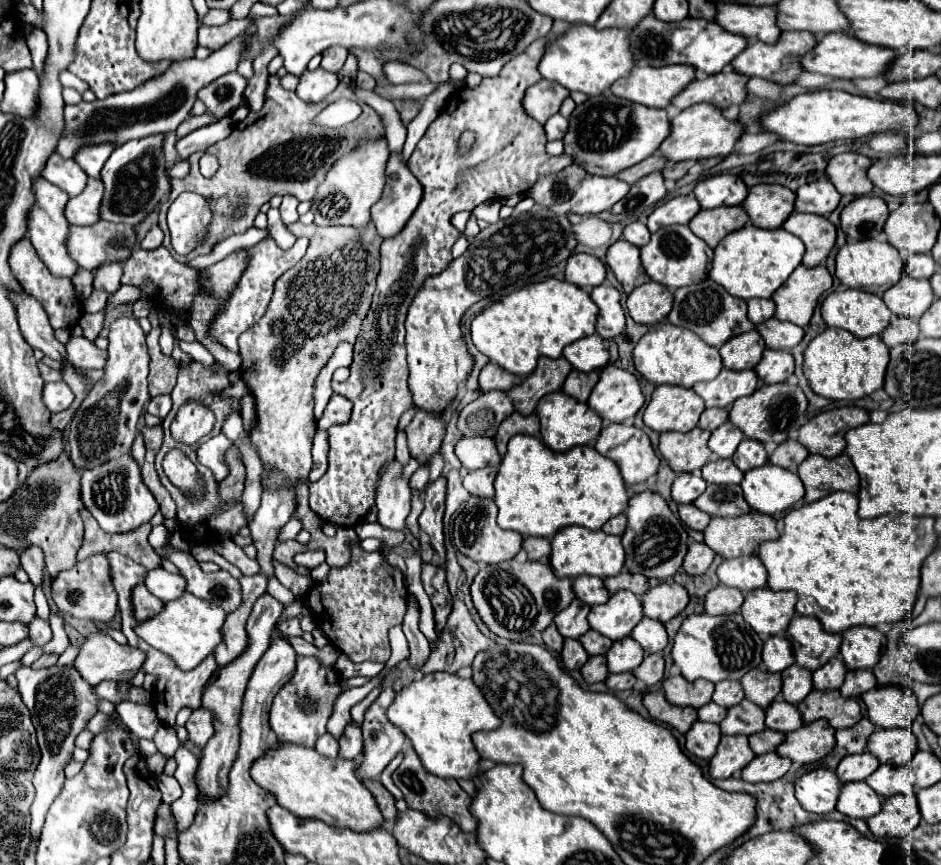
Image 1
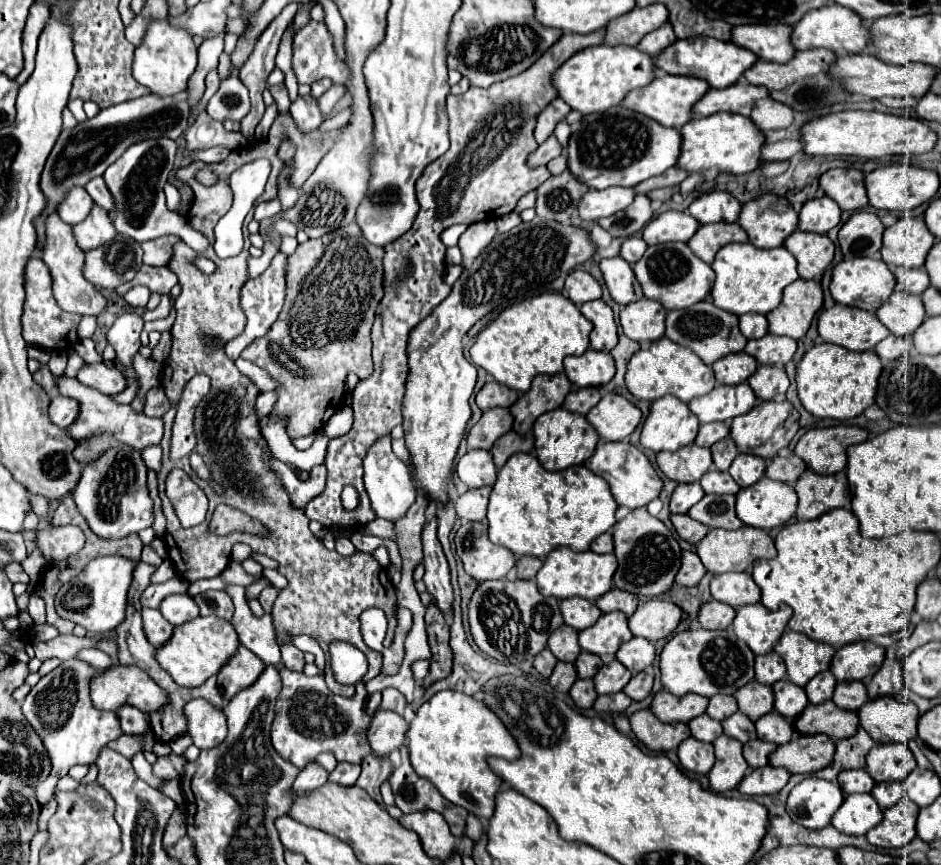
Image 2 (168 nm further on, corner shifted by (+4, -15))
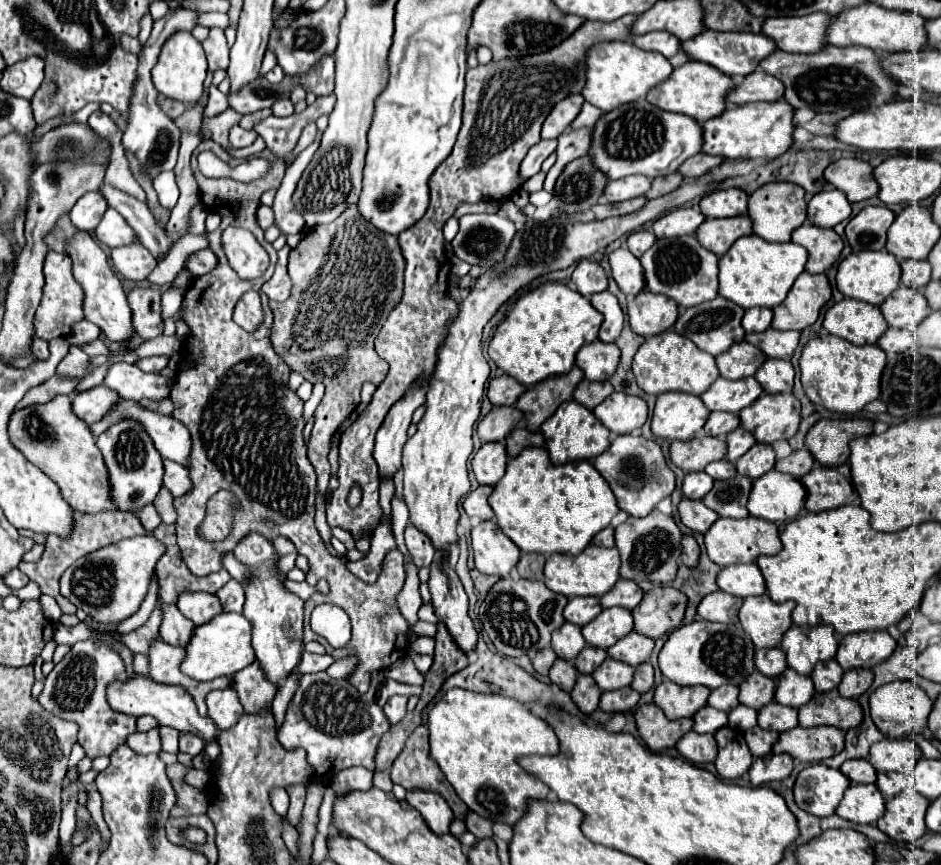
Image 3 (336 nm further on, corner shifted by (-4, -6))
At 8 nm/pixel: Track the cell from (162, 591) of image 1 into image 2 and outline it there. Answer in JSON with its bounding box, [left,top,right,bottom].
[159,595,199,627]

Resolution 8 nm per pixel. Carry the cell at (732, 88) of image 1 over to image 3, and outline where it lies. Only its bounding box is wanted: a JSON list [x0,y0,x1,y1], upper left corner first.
[727,68,783,104]

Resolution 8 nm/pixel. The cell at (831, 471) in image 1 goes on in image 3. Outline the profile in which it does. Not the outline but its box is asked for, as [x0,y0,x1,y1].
[801,466,857,512]

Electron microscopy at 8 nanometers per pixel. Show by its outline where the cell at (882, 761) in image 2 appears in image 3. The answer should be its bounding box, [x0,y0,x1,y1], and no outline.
[867,738,921,776]

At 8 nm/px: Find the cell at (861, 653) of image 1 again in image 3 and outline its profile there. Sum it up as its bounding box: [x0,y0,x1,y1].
[835,630,897,670]

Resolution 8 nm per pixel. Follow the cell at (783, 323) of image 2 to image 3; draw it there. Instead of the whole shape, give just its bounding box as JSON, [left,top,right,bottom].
[773,272,831,330]

